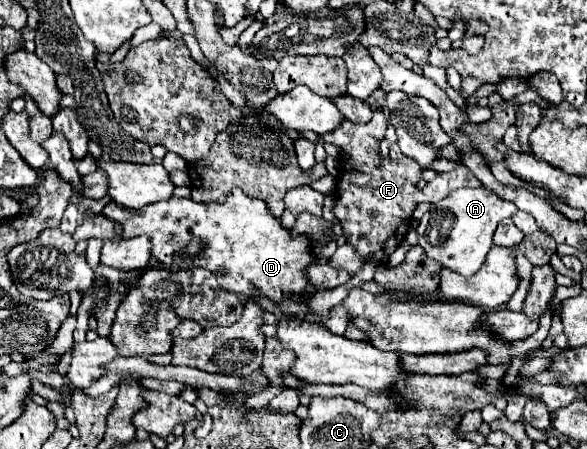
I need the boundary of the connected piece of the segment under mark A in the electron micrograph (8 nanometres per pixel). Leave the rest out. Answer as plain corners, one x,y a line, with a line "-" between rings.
486,187
456,189
452,195
436,203
428,213
424,213
416,229
420,235
418,245
442,267
448,267
462,277
470,277
482,267
486,253
492,247
492,237
498,223
514,215
516,211
518,209
514,203
500,199
498,195
494,195
494,191

